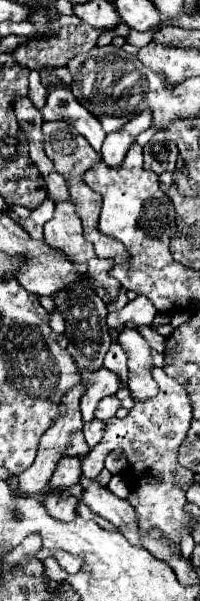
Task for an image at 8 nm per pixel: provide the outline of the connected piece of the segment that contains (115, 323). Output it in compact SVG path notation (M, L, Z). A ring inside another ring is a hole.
M137 296L135 300L131 300L129 304L125 304L119 312L113 312L107 316L107 324L111 328L119 328L125 322L135 322L135 324L151 324L153 318L157 314L157 308L153 306L153 302L145 296Z

